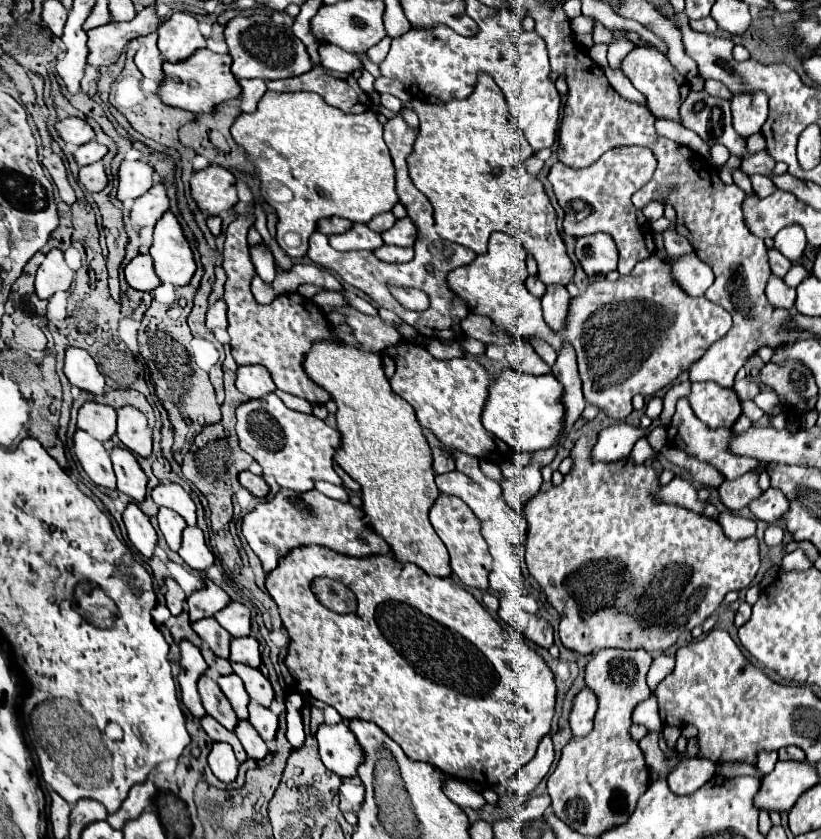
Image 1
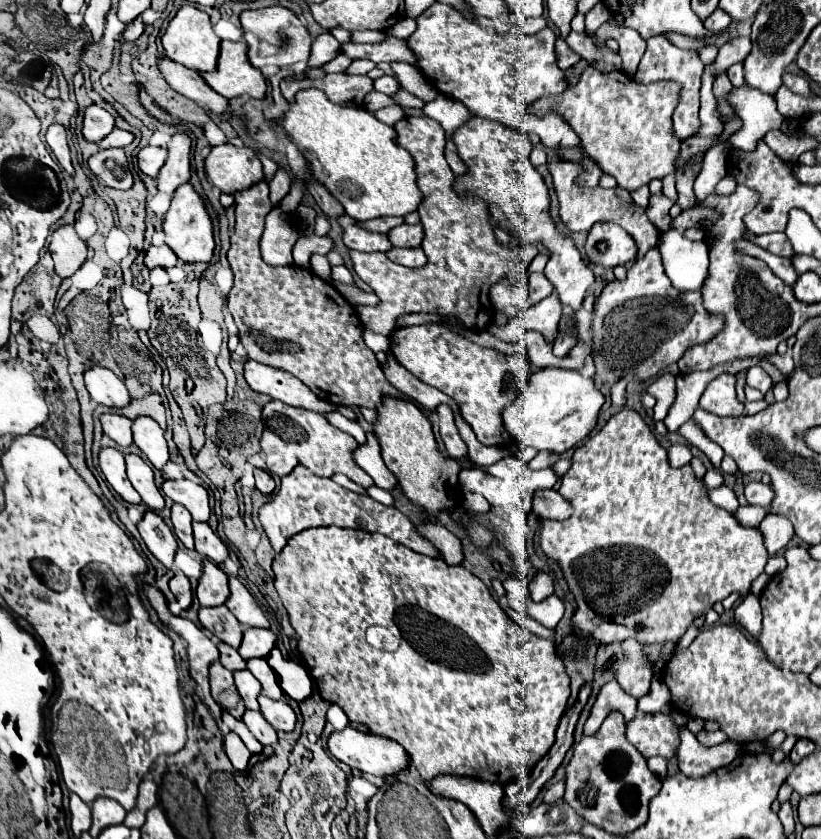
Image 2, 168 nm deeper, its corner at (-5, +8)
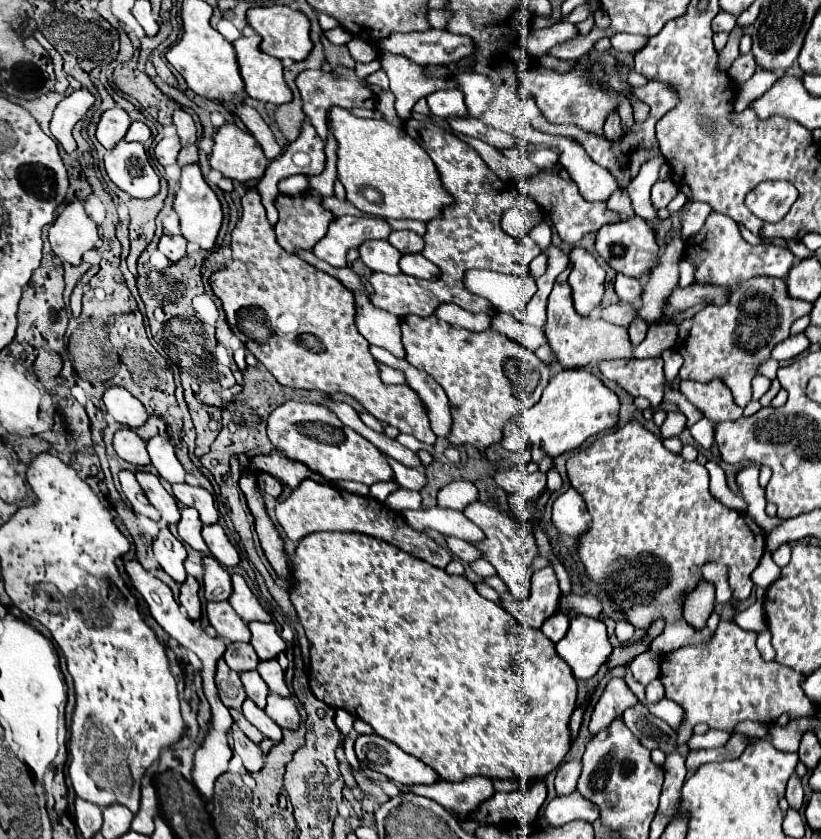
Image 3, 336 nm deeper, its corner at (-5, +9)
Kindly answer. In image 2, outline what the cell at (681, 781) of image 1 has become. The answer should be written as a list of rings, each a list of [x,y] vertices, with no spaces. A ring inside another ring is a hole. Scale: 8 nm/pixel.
[[[683,727],[679,733],[681,733],[681,745],[679,745],[679,753],[677,753],[679,769],[687,777],[693,777],[693,779],[703,777],[703,775],[731,763],[741,751],[741,745],[735,741],[725,741],[721,745],[705,747],[695,739],[695,735],[687,727]]]

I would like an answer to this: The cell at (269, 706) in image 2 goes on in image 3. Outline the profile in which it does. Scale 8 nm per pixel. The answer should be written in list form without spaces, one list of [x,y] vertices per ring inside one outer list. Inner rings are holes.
[[[269,694],[267,696],[267,706],[265,706],[265,712],[271,720],[275,720],[281,728],[287,728],[287,730],[295,730],[299,728],[299,722],[301,722],[301,716],[293,704],[291,698],[281,698],[281,696],[275,696],[275,694]]]

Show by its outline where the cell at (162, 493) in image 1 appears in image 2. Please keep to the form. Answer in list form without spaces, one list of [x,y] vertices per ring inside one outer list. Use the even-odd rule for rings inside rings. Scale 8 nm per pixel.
[[[165,481],[163,493],[171,497],[175,503],[183,505],[191,515],[193,521],[209,521],[209,491],[203,485],[197,485],[193,481]]]

